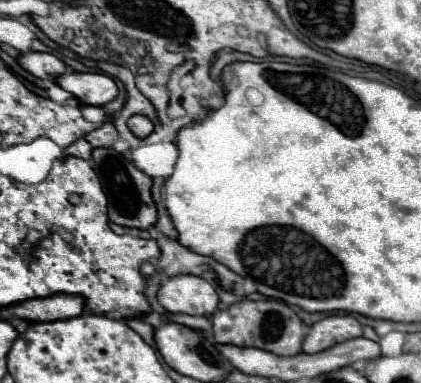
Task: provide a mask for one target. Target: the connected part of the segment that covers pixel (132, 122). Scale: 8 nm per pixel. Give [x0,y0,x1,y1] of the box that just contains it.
[129,115,155,139]

